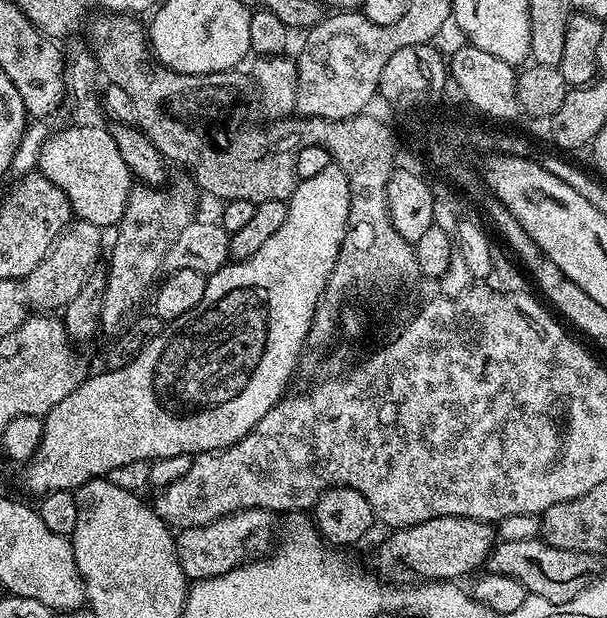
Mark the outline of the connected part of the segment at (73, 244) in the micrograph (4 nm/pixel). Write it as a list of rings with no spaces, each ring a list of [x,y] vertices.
[[[76,219],[60,234],[52,250],[30,271],[28,277],[23,278],[24,295],[28,299],[29,306],[36,311],[60,311],[65,305],[82,291],[82,287],[90,274],[97,268],[96,260],[100,257],[100,237],[102,230],[94,223]]]

